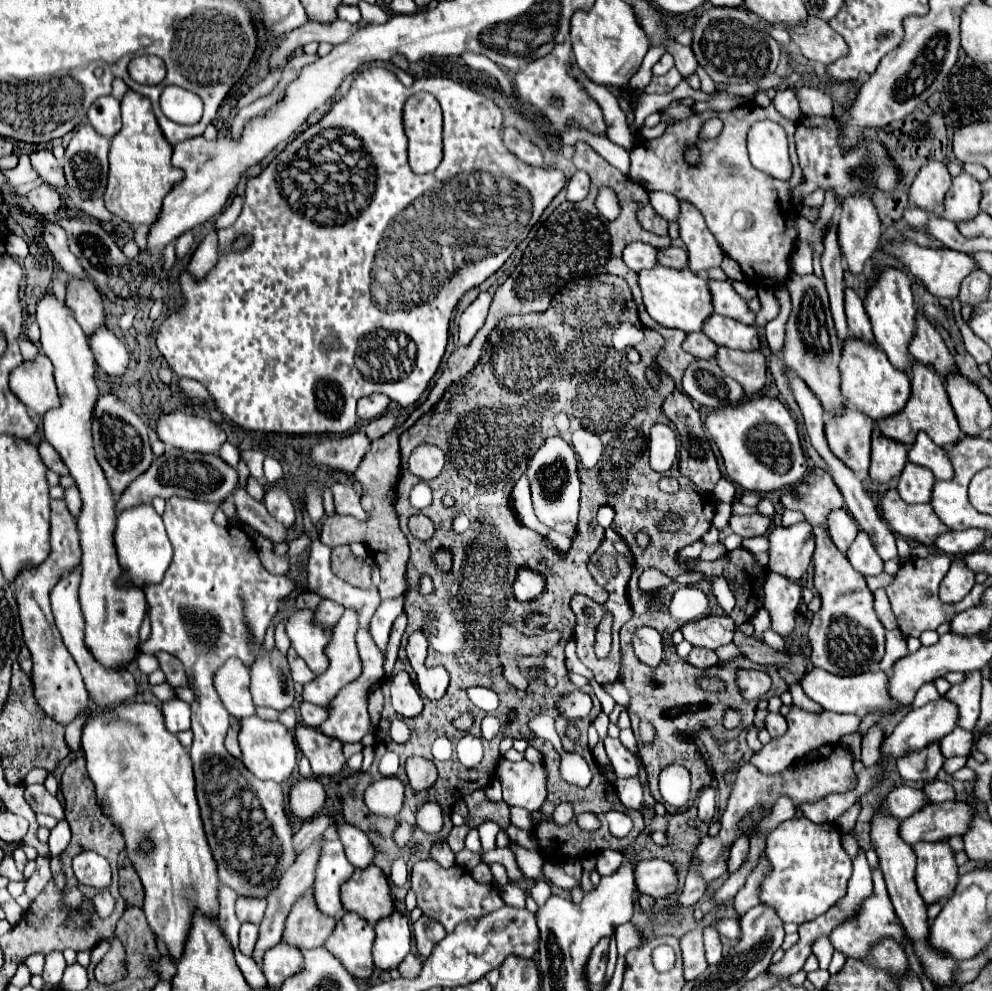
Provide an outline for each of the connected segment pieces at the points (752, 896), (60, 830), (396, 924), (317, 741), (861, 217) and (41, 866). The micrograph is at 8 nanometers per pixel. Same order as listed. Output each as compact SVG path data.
M764 852L760 854L758 866L754 868L754 874L748 876L746 886L736 894L736 912L738 908L750 908L760 904L760 900L756 900L756 896L760 896L760 880L764 880L764 872L768 872L768 858L764 856Z
M62 820L62 822L58 822L58 826L50 832L50 854L52 854L52 856L62 854L62 852L66 850L68 842L70 842L70 826L68 826L66 820Z
M394 910L392 916L380 920L376 926L376 940L374 940L374 964L380 970L396 970L400 960L408 956L412 932L410 922L404 914Z
M296 726L294 738L298 748L308 756L314 776L334 776L340 774L346 758L342 754L342 742L330 736L324 736L318 728Z
M868 194L844 200L836 232L846 268L852 274L860 274L864 262L872 256L882 236L880 220Z
M36 858L36 864L38 864L36 874L32 874L32 876L26 880L26 894L28 894L30 900L34 900L40 892L44 892L48 880L52 878L48 860L44 860L44 858Z

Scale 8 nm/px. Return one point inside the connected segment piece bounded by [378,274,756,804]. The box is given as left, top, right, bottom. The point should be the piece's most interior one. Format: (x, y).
(489, 425)

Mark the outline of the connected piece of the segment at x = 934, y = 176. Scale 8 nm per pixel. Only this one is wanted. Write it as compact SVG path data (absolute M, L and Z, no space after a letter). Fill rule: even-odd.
M928 162L920 168L916 180L910 186L910 202L930 214L944 210L944 194L948 192L952 176L944 162Z

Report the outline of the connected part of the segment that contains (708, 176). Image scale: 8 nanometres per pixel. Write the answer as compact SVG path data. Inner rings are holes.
M772 104L766 108L740 106L730 112L730 118L720 120L724 124L722 132L712 140L698 138L704 118L688 118L684 122L676 122L654 140L640 140L630 150L628 178L642 182L648 192L662 190L674 194L680 200L690 202L704 216L708 230L720 242L722 250L742 266L742 272L746 274L746 280L750 284L768 286L768 282L784 282L790 272L788 258L798 238L794 226L796 210L788 194L788 186L797 186L802 182L802 168L794 150L796 120L784 118ZM759 120L775 121L788 134L790 156L794 164L794 174L788 182L772 178L762 170L756 170L748 158L746 134L750 126ZM684 144L700 146L702 160L698 166L686 166L682 158Z

